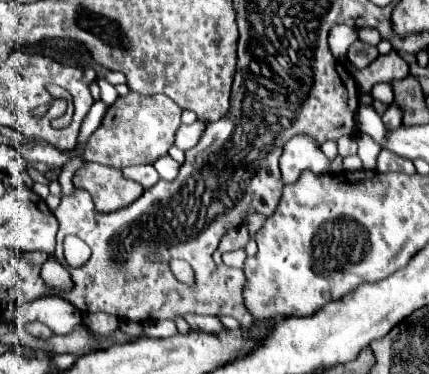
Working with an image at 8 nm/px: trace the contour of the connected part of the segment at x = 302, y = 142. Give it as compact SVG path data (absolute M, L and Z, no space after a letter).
M301 134L285 144L279 166L283 182L291 184L299 178L303 170L311 170L315 174L327 172L331 168L331 160L323 154L319 144L313 144L313 140Z

